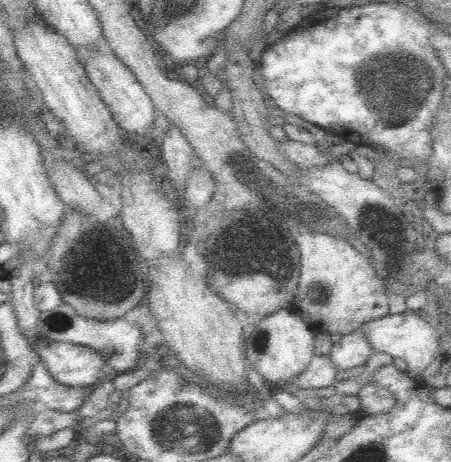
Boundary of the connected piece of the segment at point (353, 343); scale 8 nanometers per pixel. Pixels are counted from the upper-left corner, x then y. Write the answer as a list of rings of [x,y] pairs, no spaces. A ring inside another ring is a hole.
[[[350,332],[332,346],[330,360],[334,360],[334,366],[338,370],[354,370],[360,364],[366,364],[372,354],[374,350],[366,336],[362,332]]]

